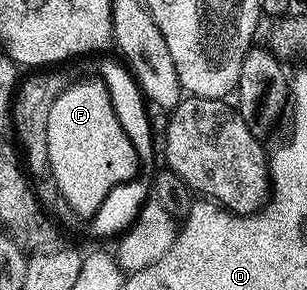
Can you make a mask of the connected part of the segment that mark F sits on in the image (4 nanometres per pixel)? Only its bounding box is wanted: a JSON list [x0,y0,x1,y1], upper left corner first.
[47,79,139,219]

